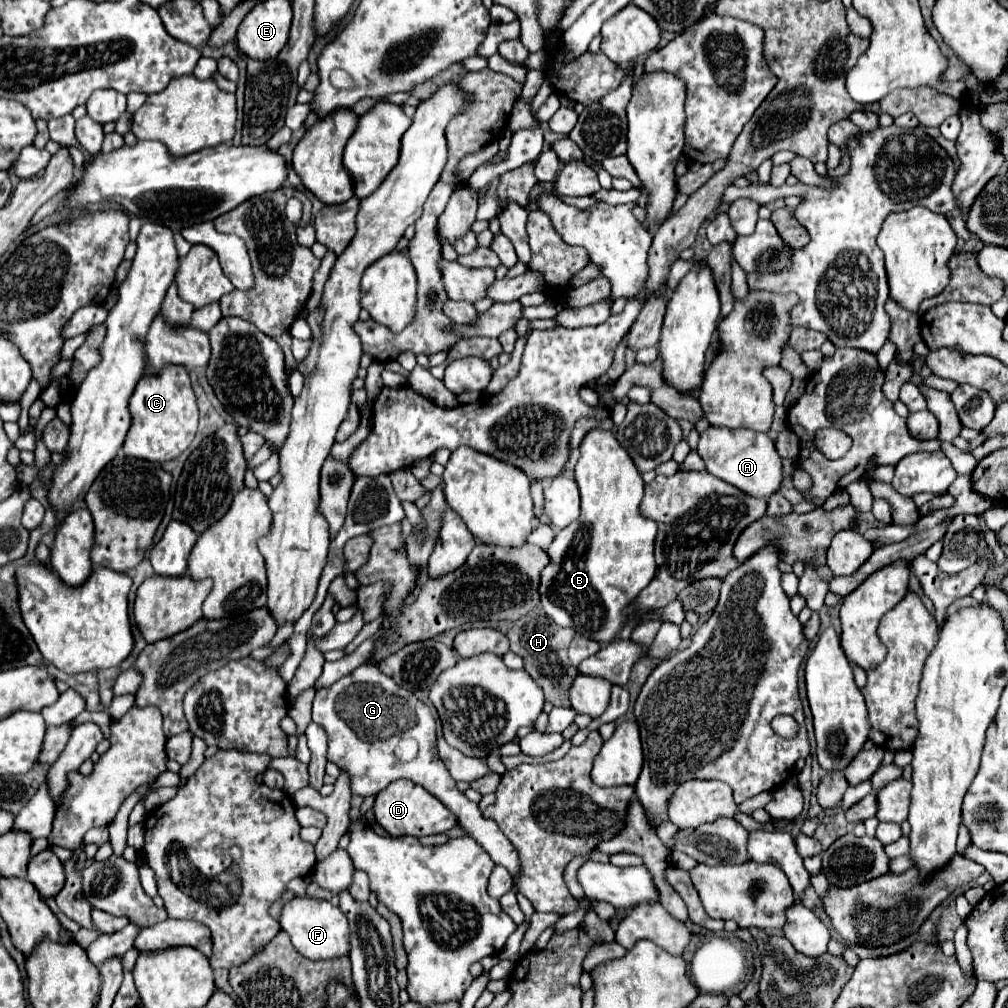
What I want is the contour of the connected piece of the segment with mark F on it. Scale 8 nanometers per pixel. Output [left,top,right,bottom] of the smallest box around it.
[281,897,351,961]

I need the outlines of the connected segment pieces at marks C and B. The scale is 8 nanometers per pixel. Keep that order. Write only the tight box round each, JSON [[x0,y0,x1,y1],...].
[[123,365,199,463],[541,429,657,645]]

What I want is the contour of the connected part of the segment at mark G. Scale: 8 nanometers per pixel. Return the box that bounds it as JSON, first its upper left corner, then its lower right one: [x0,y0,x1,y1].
[313,663,521,879]

